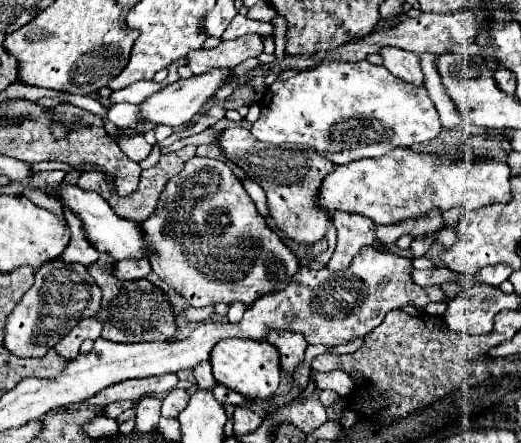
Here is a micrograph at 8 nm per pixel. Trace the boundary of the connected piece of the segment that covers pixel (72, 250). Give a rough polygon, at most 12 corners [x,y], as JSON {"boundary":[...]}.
{"boundary":[[65,209],[71,241],[61,259],[67,263],[93,263],[97,251],[87,241],[81,223]]}

